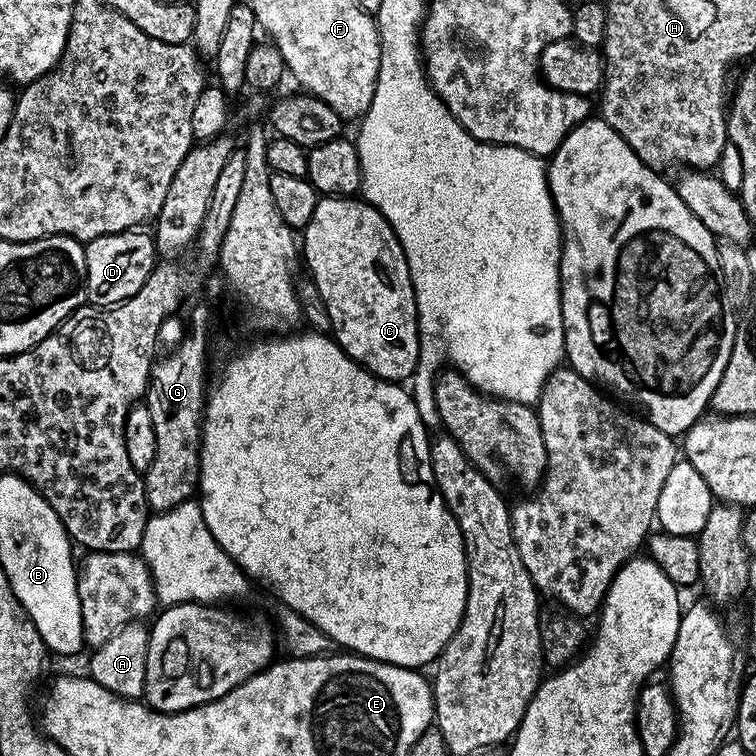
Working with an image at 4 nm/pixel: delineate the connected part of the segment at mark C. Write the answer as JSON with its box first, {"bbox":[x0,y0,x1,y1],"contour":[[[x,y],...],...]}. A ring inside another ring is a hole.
{"bbox":[302,196,420,382],"contour":[[[324,196],[317,199],[314,206],[314,218],[310,218],[310,222],[302,230],[302,236],[304,236],[304,260],[308,263],[309,270],[312,271],[309,272],[310,279],[318,286],[318,294],[330,314],[332,332],[336,343],[340,345],[342,351],[351,360],[357,360],[362,368],[365,368],[367,372],[374,373],[375,376],[379,376],[380,379],[393,382],[407,381],[415,373],[416,363],[420,361],[420,323],[416,321],[416,295],[412,289],[408,259],[390,226],[390,222],[386,222],[384,215],[374,205],[365,202],[363,199],[346,196]]]}

